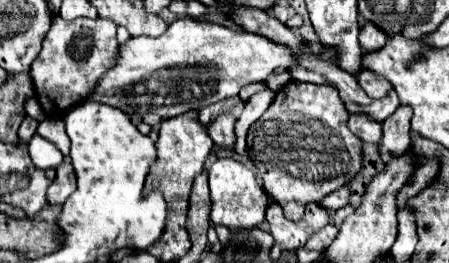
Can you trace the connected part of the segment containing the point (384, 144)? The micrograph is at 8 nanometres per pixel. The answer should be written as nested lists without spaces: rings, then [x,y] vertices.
[[[399,106],[397,112],[393,112],[393,116],[389,116],[387,120],[383,120],[383,138],[381,138],[381,146],[379,146],[379,156],[383,162],[389,162],[397,156],[405,156],[405,152],[411,146],[411,116],[413,112],[409,112],[411,108],[407,106]]]

